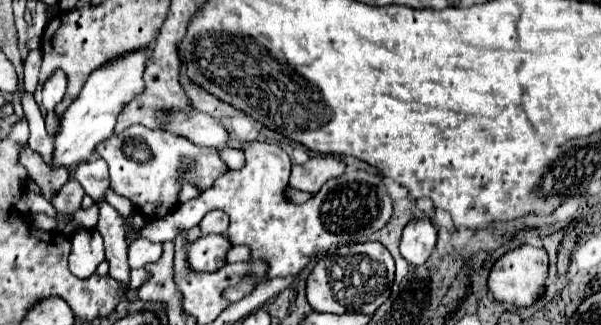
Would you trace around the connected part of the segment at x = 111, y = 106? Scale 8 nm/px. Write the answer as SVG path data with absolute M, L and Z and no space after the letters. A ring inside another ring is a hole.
M141 49L141 51L125 55L123 59L107 63L101 69L91 73L91 77L85 83L85 87L81 89L79 97L61 115L59 129L53 139L55 147L53 147L51 165L55 165L55 169L73 167L73 165L89 159L91 153L97 149L97 145L113 135L113 127L115 127L115 119L117 119L119 111L133 97L137 97L143 91L145 61L147 61L147 49Z

